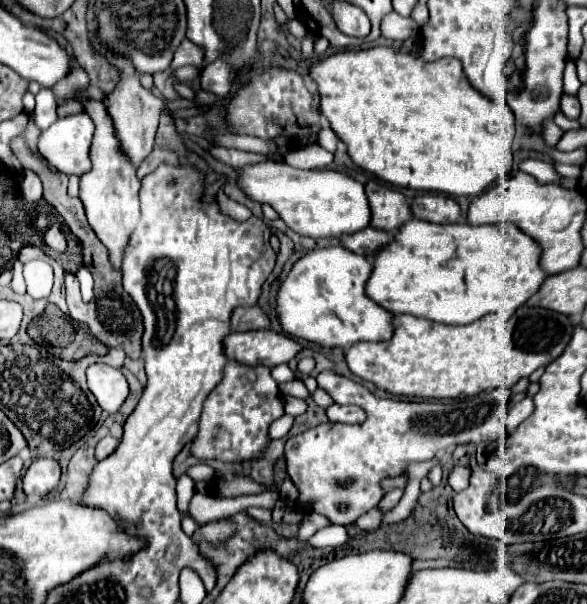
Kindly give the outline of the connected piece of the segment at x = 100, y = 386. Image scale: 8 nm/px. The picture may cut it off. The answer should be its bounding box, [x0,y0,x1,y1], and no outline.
[86,364,130,414]

